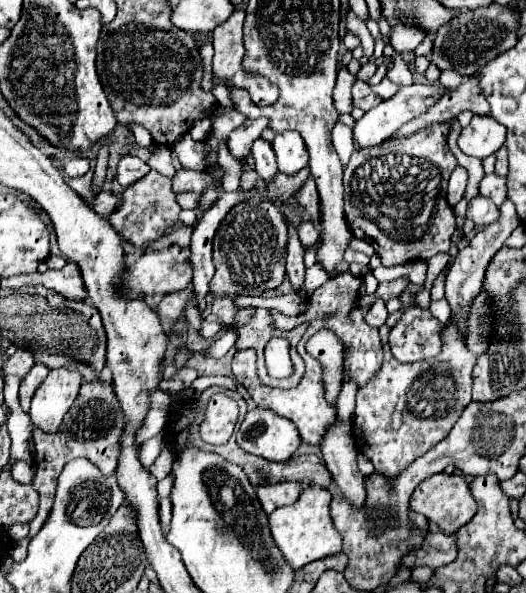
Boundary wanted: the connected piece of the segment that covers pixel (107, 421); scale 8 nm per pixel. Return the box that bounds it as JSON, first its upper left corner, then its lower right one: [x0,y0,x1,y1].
[29,381,125,537]

